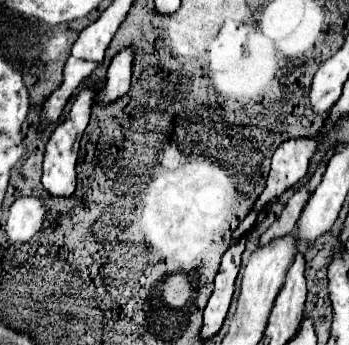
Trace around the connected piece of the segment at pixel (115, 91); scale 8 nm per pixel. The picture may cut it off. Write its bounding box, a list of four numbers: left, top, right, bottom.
[98,50,134,104]

